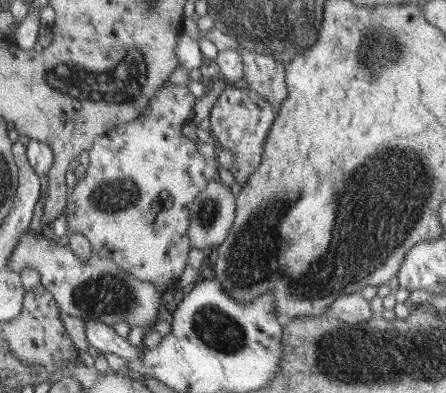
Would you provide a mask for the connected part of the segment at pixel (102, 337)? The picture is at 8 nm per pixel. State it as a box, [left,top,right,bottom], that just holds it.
[84,320,143,363]

